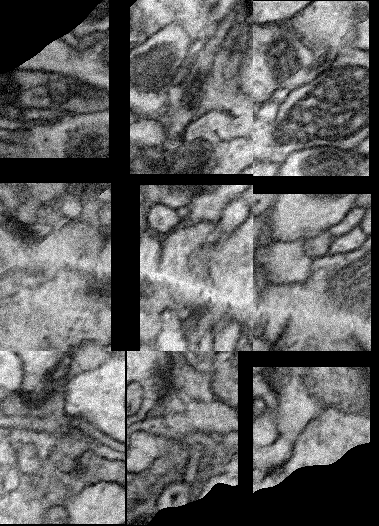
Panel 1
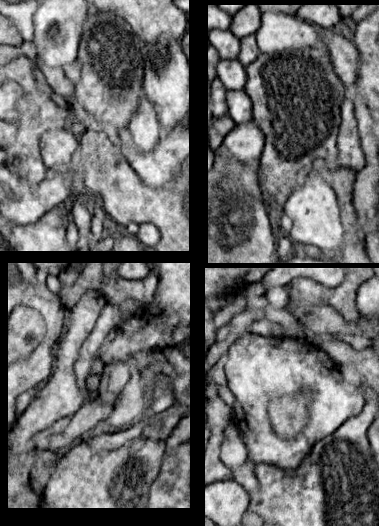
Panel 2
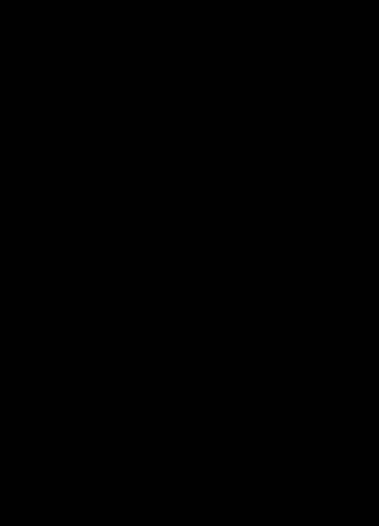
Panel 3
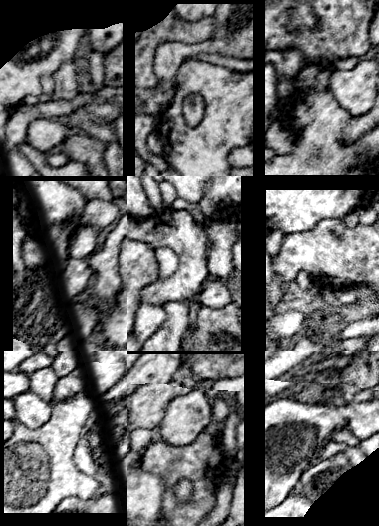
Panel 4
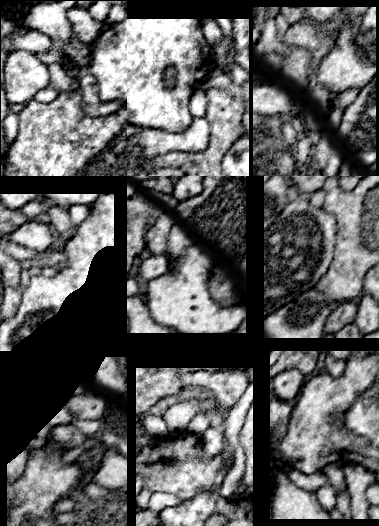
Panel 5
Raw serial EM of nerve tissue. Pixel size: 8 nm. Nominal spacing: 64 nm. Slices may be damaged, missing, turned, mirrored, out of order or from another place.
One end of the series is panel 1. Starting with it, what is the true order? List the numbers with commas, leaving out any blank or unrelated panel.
1, 4, 5, 2

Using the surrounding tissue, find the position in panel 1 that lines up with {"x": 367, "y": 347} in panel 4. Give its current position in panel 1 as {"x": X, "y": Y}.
{"x": 8, "y": 130}

